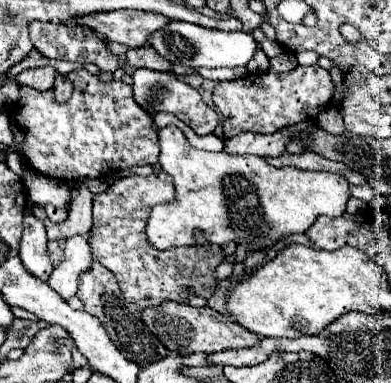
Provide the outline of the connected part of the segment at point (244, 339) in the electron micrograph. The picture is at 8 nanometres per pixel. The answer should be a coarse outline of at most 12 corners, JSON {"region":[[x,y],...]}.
{"region":[[174,301],[142,321],[168,351],[254,347],[258,335],[210,307]]}

